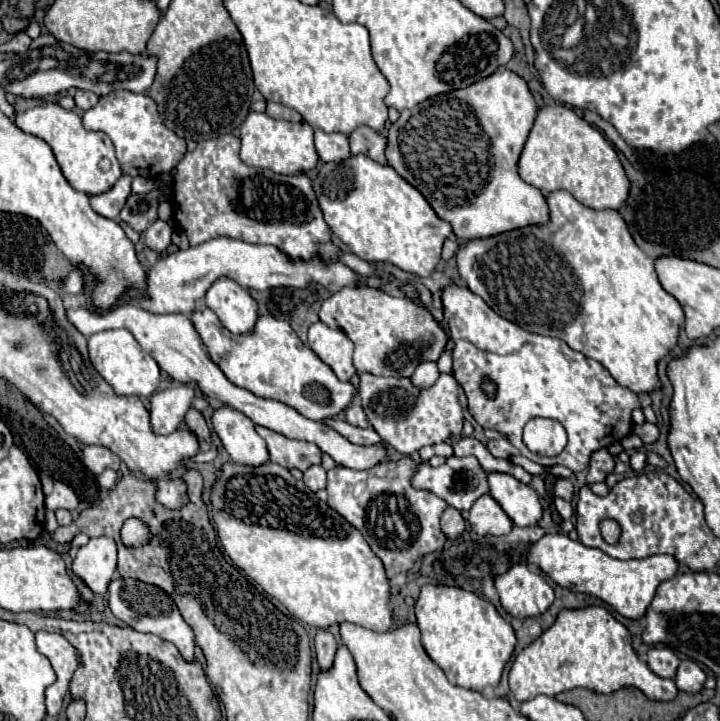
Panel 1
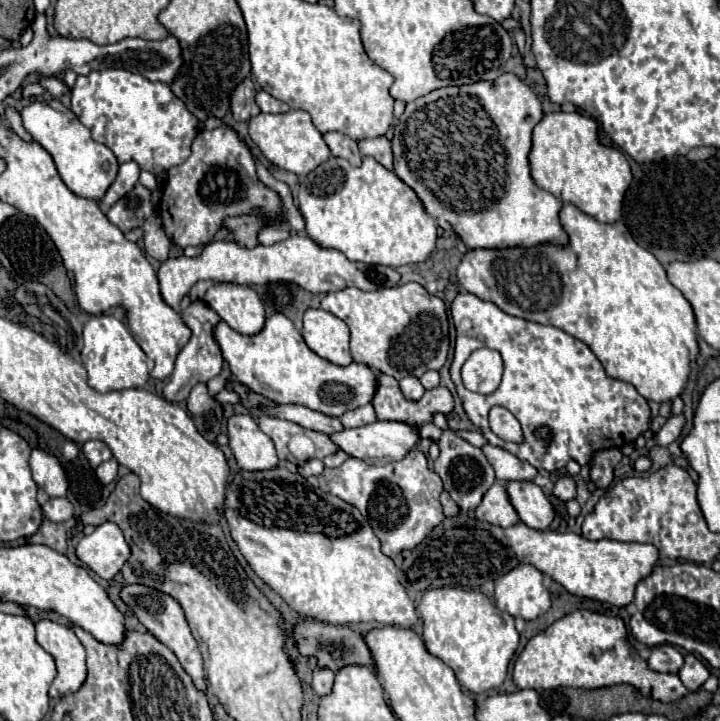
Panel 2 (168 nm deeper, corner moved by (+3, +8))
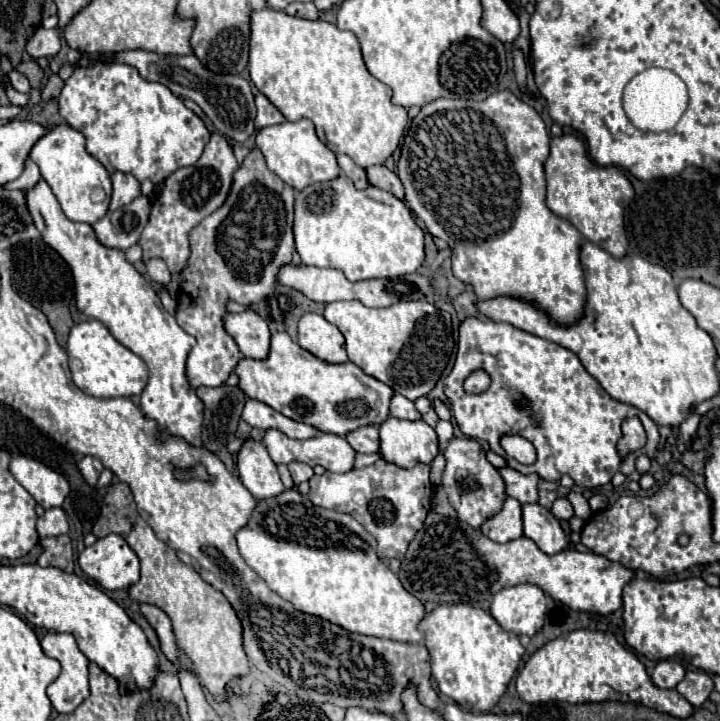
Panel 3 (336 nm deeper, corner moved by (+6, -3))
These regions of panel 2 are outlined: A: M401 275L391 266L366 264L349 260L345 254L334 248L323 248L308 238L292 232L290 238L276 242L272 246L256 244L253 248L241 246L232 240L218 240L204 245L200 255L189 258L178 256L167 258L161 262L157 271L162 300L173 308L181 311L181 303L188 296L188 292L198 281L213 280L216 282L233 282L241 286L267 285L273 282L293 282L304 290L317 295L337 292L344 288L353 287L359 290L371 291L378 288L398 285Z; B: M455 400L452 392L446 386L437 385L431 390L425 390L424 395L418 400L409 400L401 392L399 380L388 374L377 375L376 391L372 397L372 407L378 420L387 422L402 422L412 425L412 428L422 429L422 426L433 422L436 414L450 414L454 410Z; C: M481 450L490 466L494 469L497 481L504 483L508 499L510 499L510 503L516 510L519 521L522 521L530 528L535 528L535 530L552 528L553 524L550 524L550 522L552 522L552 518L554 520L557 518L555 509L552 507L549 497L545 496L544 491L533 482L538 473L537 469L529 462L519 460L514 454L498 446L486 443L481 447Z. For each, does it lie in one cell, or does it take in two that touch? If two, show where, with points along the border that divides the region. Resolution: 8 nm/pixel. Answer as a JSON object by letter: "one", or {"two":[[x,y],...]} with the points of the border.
{"A":"one","B":"one","C":{"two":[[532,481],[509,479],[504,483]]}}

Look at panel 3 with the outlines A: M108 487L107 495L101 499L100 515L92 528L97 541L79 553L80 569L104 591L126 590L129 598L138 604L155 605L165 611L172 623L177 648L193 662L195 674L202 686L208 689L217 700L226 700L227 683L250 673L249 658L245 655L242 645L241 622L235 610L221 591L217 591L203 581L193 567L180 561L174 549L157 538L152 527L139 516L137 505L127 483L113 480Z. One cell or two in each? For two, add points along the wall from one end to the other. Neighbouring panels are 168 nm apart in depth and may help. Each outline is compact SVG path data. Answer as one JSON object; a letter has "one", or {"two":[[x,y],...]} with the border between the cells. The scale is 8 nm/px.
{"A":{"two":[[97,538],[106,534],[117,533],[136,555],[139,562],[139,577],[126,590]]}}

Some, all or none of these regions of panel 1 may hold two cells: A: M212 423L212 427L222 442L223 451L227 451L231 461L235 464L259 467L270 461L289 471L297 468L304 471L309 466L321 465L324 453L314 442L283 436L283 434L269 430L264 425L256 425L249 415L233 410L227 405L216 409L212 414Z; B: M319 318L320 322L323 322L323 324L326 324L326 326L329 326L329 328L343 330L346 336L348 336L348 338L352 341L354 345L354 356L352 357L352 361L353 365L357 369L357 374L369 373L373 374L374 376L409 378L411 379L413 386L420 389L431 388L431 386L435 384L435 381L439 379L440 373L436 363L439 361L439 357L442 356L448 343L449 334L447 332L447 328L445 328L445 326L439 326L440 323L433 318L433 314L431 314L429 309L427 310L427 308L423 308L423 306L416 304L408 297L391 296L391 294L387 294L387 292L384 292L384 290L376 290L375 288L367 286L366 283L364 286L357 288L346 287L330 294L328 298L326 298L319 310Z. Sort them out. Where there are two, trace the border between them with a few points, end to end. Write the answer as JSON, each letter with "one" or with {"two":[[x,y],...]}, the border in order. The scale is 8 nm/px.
{"A":{"two":[[256,425],[254,429],[266,445],[267,455],[270,460]]},"B":{"two":[[435,363],[433,361],[422,362],[410,375],[410,378]]}}

